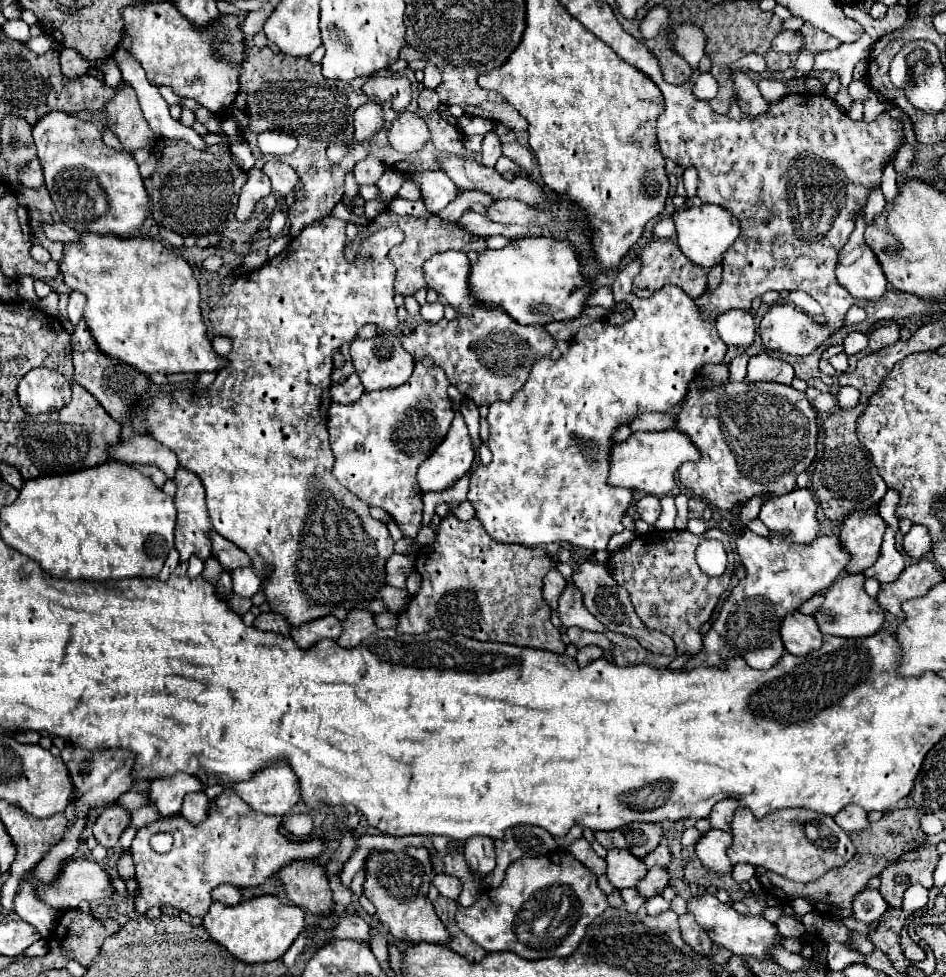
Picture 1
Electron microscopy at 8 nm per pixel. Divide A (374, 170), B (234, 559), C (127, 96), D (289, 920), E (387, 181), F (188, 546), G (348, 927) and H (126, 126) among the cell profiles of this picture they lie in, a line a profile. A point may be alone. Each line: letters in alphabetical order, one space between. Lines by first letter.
A
B
C H
D
E
F
G

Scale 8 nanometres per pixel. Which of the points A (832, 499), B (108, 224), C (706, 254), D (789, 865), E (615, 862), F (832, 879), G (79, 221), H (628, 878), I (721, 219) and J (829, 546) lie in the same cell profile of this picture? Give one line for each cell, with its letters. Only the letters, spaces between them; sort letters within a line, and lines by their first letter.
A
B G
C I
D
E H
F
J

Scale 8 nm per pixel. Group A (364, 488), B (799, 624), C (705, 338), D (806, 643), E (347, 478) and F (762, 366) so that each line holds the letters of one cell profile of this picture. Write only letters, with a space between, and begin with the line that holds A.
A E
B D
C
F

